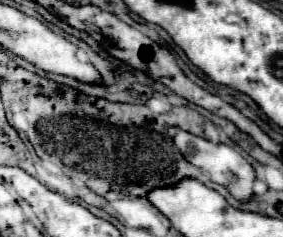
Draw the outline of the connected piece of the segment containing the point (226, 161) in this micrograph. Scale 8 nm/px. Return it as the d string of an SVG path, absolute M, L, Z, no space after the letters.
M177 126L175 128L169 128L169 136L177 144L177 148L185 156L185 160L191 162L193 166L201 168L201 170L207 170L211 174L211 180L213 182L223 184L235 198L237 196L249 196L251 198L251 194L253 194L253 182L255 182L255 172L253 172L251 164L237 150L233 150L227 144L209 142L209 140L205 140L201 136L195 136L191 132L185 132L185 130L177 128Z

